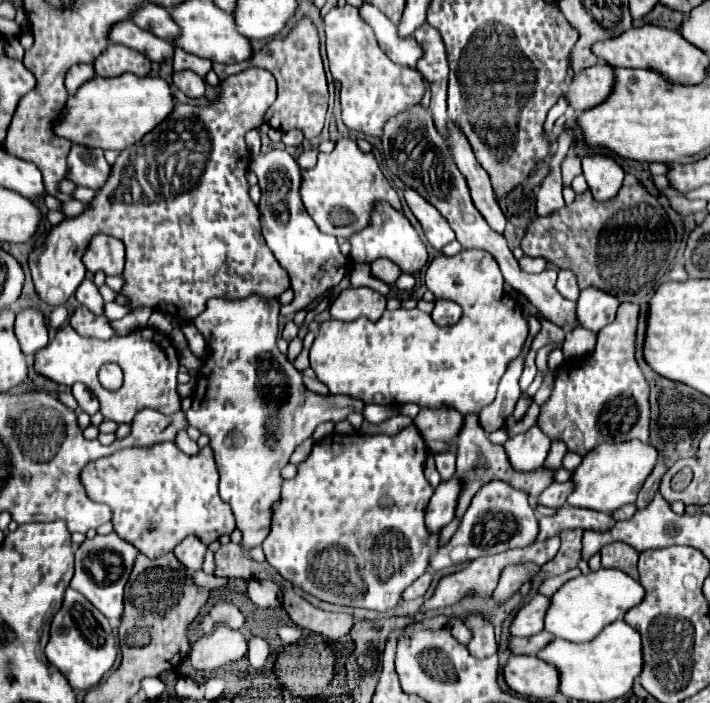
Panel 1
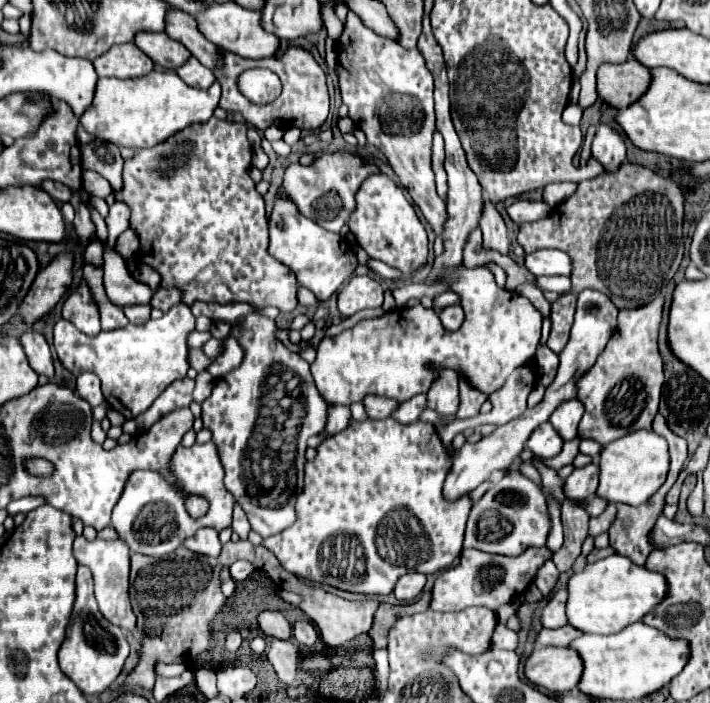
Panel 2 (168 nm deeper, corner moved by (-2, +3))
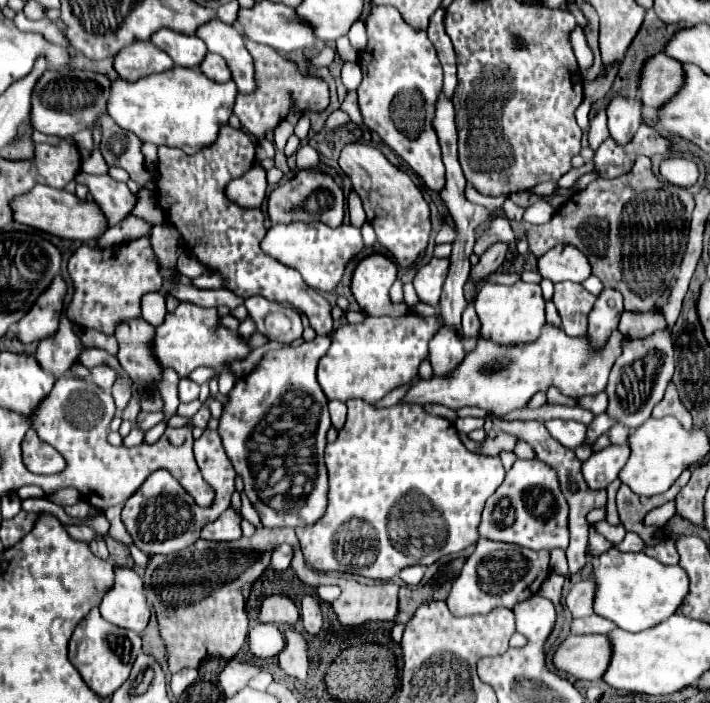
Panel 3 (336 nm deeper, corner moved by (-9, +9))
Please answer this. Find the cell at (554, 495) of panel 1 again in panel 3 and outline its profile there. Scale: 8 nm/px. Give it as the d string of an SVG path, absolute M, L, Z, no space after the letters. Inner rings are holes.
M609 445L599 453L593 453L581 467L583 477L591 489L605 489L617 479L621 467L629 459L629 447Z

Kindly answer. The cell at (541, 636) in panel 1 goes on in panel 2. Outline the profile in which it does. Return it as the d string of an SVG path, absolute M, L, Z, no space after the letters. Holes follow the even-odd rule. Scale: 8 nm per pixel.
M566 625L560 629L542 629L536 639L536 645L570 645L580 635L582 631L572 625Z

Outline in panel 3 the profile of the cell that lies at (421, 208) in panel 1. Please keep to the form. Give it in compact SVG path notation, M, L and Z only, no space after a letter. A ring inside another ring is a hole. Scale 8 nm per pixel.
M373 7L365 17L367 27L367 47L359 51L359 67L363 71L363 81L357 89L359 109L363 115L363 125L375 131L385 145L389 145L421 179L423 183L441 193L445 189L445 167L441 163L441 147L437 143L437 133L433 131L433 111L443 87L443 69L429 43L425 31L411 29L399 15L395 7Z

